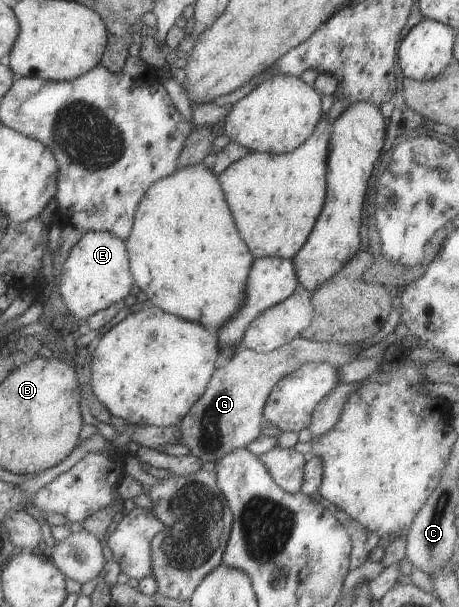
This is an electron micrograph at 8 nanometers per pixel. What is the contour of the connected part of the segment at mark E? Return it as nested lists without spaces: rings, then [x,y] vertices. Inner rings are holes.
[[[88,231],[69,250],[61,266],[57,290],[68,314],[76,320],[121,303],[132,285],[125,242],[111,232]]]

